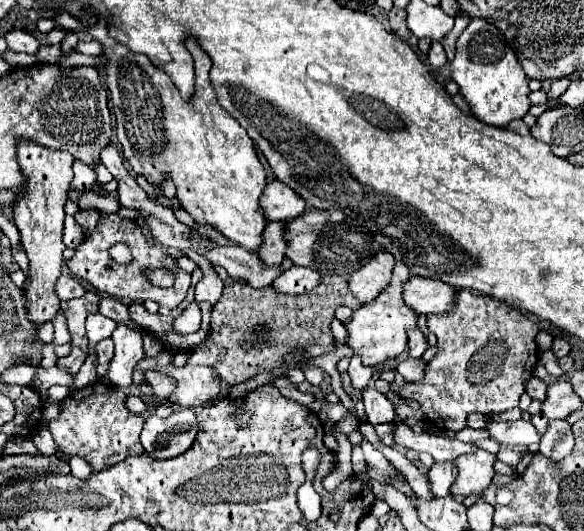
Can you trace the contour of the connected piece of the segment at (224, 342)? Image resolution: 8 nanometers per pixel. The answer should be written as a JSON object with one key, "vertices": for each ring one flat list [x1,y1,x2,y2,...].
{"vertices":[[322,276,322,284,314,292,288,296,272,286,252,288,242,282,228,284,224,294,212,310,210,338,196,346,188,364,204,364,214,370,214,374,226,384,240,384,262,370,272,370,282,364,282,356,292,348,314,350,310,354,320,356,334,352,334,338,330,324,338,306,348,306,352,310,364,304,354,298,348,284,350,276]]}

